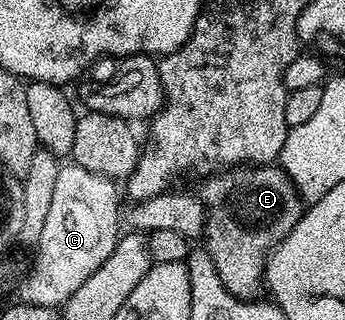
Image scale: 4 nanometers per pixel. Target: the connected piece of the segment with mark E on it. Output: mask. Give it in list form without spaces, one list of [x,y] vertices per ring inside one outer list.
[[[239,164],[233,168],[215,173],[200,190],[202,205],[206,207],[206,229],[204,231],[204,249],[212,256],[224,288],[237,298],[254,300],[263,293],[266,277],[266,261],[271,252],[292,232],[292,228],[302,218],[304,199],[298,193],[298,187],[290,181],[286,171],[278,164]]]

